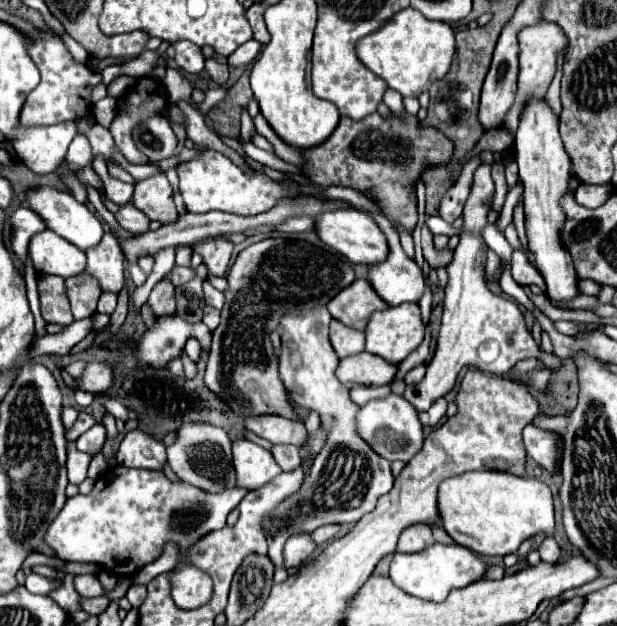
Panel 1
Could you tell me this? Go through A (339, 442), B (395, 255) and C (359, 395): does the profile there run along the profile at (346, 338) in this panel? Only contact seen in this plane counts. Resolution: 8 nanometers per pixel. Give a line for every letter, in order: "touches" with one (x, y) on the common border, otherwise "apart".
A: touches (330, 340)
B: apart
C: apart

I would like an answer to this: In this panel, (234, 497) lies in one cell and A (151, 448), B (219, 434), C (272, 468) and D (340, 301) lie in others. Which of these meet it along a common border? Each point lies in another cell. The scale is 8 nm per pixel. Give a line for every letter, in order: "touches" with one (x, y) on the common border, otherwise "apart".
A: touches (140, 467)
B: touches (206, 490)
C: touches (242, 487)
D: apart

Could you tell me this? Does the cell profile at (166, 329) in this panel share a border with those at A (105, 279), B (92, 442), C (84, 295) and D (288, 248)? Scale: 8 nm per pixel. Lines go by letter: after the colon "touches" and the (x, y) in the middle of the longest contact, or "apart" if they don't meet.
A: apart
B: apart
C: apart
D: touches (211, 340)

